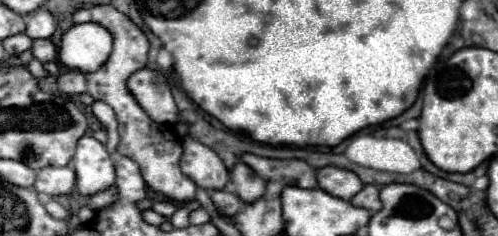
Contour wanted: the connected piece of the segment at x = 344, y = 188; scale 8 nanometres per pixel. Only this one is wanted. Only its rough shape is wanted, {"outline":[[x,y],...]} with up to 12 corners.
{"outline":[[337,166],[317,170],[321,190],[351,200],[363,188],[357,174]]}

